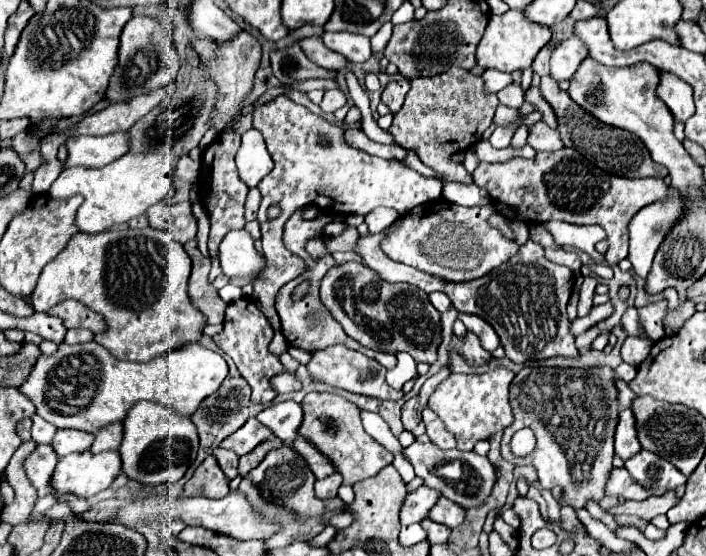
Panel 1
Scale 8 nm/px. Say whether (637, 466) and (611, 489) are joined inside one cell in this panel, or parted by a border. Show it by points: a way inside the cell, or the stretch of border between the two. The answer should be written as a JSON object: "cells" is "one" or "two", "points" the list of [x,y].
{"cells":"two","points":[[624,467],[639,485],[648,488],[664,489],[666,492]]}

